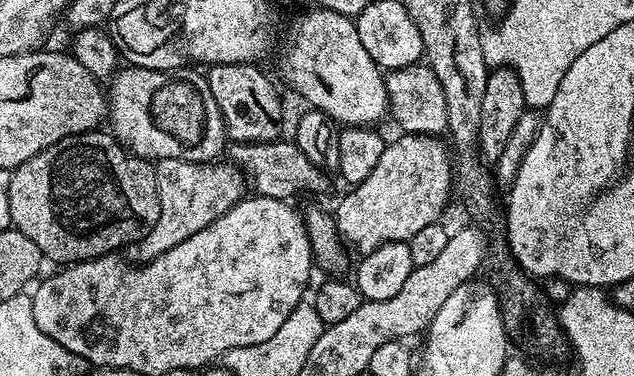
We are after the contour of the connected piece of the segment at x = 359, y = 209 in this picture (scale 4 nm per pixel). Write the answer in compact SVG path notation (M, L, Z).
M412 133L398 134L387 143L372 174L353 185L338 209L333 209L338 233L347 249L355 248L357 255L364 257L388 242L408 242L424 226L443 219L442 211L450 200L450 187L451 190L455 187L456 176L452 171L451 149L440 141L437 135Z

